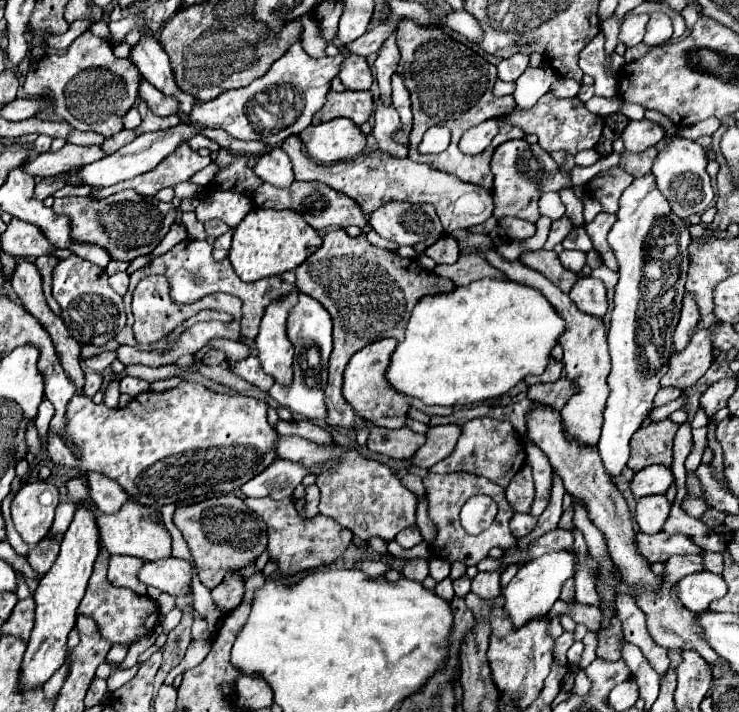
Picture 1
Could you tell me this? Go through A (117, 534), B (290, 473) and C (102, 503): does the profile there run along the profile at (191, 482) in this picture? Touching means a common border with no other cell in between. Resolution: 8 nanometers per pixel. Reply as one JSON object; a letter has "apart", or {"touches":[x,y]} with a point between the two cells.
{"A":{"touches":[143,505]},"B":{"touches":[255,474]},"C":{"touches":[112,479]}}

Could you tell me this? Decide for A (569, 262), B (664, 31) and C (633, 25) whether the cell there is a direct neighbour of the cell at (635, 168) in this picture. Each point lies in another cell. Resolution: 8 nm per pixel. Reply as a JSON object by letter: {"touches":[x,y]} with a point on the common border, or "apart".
{"A":"apart","B":"apart","C":"apart"}

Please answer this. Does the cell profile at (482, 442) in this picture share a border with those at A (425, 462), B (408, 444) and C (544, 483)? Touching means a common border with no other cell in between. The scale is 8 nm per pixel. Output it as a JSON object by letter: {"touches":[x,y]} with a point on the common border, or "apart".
{"A":{"touches":[452,450]},"B":"apart","C":{"touches":[525,455]}}

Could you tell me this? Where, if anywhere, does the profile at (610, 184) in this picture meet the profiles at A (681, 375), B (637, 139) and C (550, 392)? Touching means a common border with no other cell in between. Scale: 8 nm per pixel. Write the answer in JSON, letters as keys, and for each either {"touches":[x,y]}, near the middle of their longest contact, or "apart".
{"A":"apart","B":"apart","C":"apart"}

